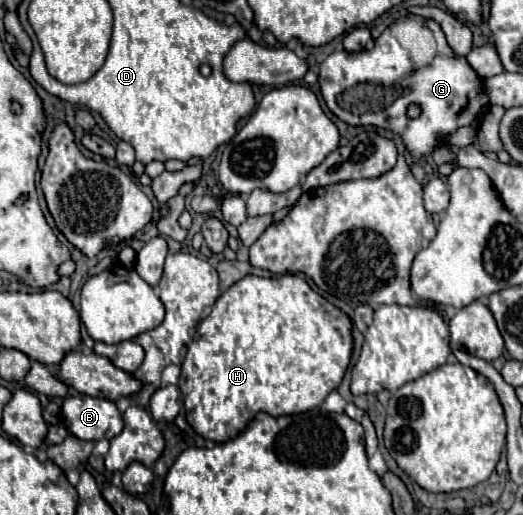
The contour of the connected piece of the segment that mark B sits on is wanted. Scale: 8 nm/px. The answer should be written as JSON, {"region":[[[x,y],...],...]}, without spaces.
{"region":[[[71,395],[61,407],[65,427],[83,441],[99,441],[107,435],[113,439],[123,429],[123,417],[113,401],[89,395]]]}

